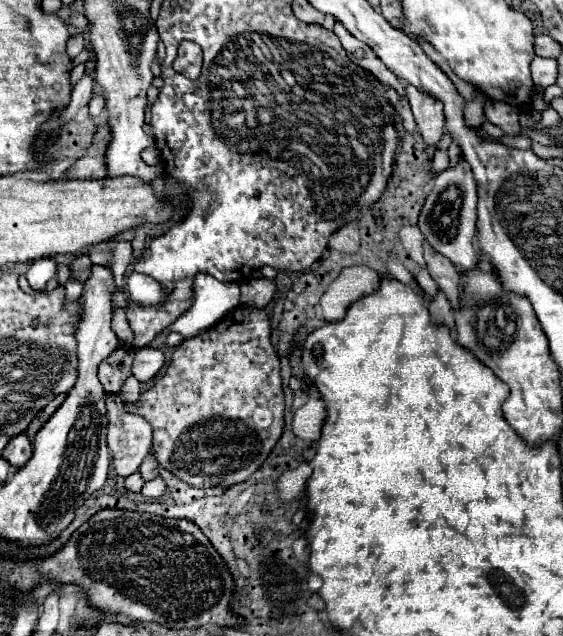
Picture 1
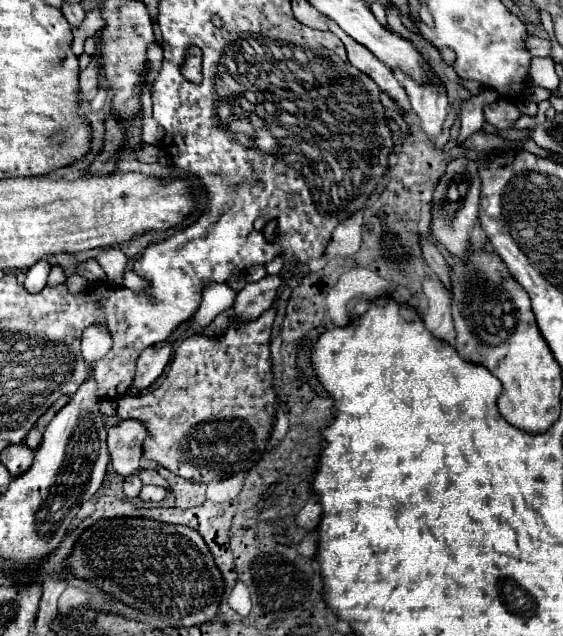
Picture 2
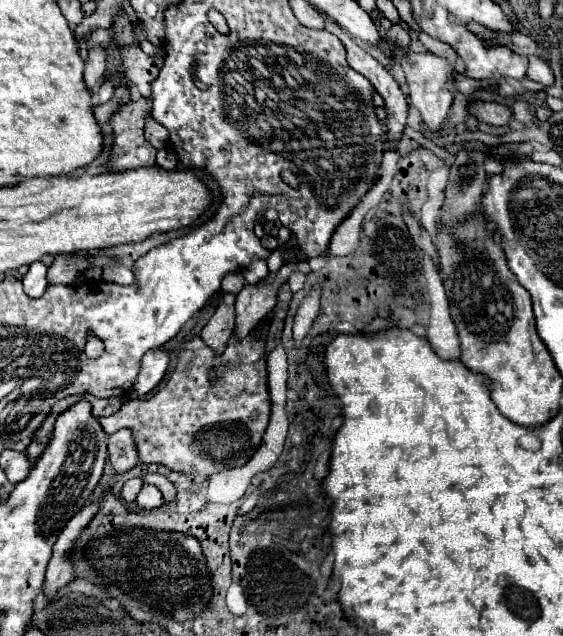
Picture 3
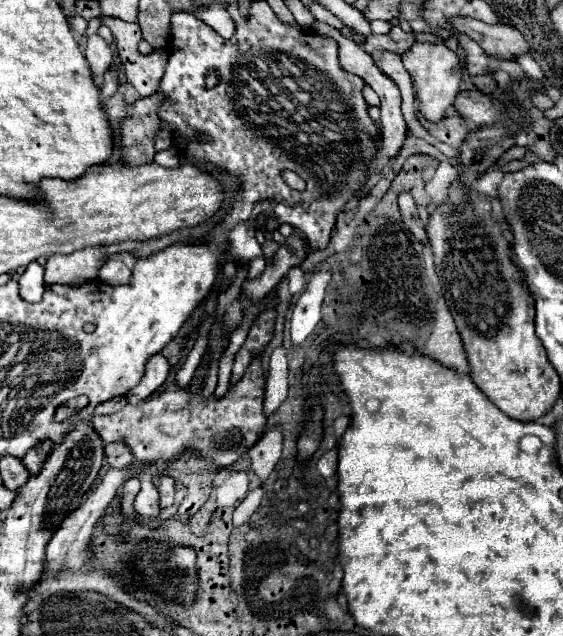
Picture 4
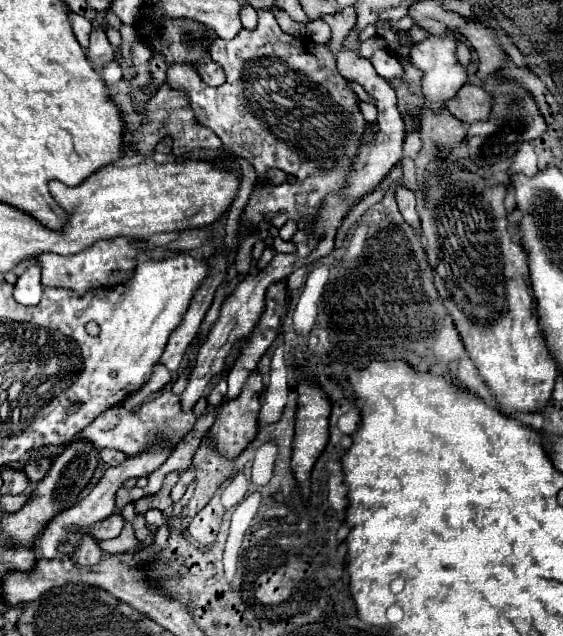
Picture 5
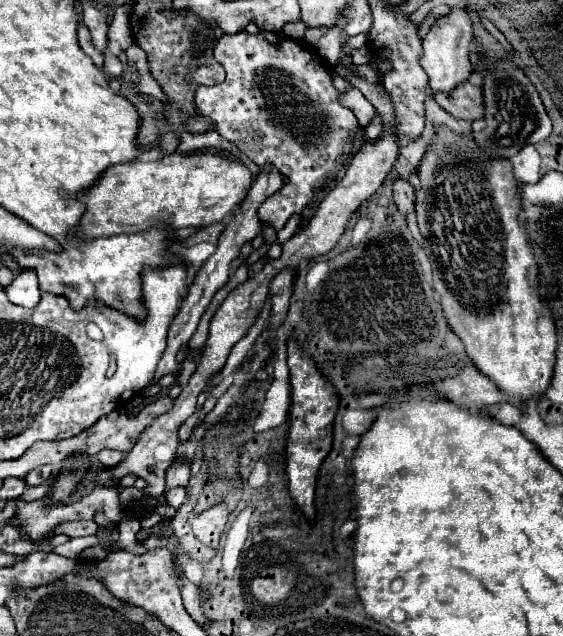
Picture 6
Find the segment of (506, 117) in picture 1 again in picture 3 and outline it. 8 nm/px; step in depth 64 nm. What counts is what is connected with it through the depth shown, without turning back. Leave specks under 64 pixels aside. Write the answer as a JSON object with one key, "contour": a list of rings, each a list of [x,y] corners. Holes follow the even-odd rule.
{"contour":[[[472,102],[470,110],[476,114],[480,122],[492,124],[492,126],[504,126],[512,120],[512,108],[498,102]]]}

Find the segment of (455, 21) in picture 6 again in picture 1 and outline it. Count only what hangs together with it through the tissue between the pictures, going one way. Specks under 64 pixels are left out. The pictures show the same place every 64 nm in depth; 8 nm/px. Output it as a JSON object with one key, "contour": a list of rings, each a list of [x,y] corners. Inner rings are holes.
{"contour":[[[406,86],[406,96],[410,100],[410,108],[422,140],[426,146],[434,146],[444,134],[444,114],[438,100],[428,98],[424,92],[418,92],[414,86]]]}

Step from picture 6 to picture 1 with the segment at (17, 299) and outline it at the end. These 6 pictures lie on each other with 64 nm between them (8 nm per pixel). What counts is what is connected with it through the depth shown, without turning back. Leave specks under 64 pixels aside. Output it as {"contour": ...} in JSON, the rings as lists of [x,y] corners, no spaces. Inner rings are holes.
{"contour":[[[40,258],[40,260],[36,260],[36,262],[28,268],[26,278],[28,278],[28,282],[30,282],[32,288],[44,290],[44,286],[48,284],[48,280],[52,280],[52,278],[56,276],[56,272],[58,272],[58,264],[56,264],[54,260],[50,260],[50,258]]]}

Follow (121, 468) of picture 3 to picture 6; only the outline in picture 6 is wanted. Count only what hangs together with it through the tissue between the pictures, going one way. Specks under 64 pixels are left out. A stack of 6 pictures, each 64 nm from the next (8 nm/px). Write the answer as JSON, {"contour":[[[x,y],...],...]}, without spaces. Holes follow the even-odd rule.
{"contour":[[[104,450],[104,452],[100,452],[98,454],[98,460],[104,464],[104,466],[114,466],[114,464],[118,464],[120,460],[124,458],[124,454],[122,452],[116,452],[116,450]]]}

